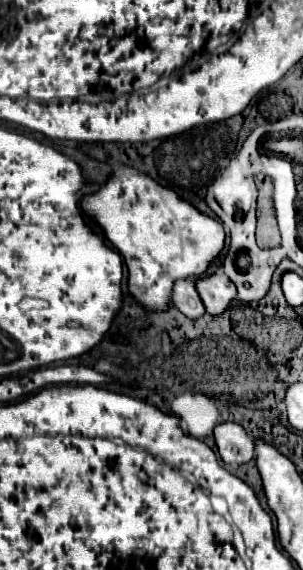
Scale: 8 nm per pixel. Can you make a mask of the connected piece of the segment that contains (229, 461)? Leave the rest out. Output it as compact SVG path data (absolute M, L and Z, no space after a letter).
M220 423L214 429L220 459L226 465L244 465L254 459L254 439L238 423Z

